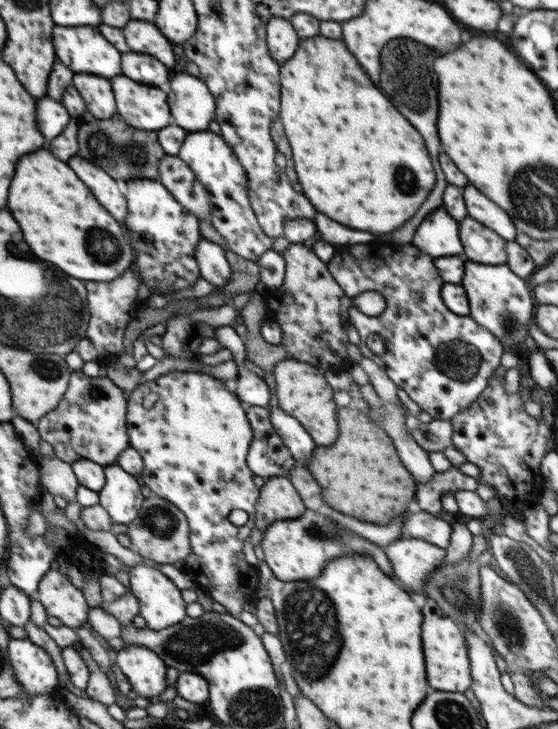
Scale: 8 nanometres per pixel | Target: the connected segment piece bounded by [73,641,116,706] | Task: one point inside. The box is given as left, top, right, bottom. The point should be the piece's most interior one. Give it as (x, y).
(99, 688)

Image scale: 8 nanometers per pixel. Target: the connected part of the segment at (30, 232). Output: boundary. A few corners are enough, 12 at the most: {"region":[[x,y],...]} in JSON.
{"region":[[48,150],[20,162],[8,210],[28,246],[112,281],[131,240]]}

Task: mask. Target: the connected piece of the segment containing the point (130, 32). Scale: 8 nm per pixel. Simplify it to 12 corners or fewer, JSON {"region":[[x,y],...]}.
{"region":[[130,20],[124,32],[132,52],[172,68],[172,44],[154,24]]}

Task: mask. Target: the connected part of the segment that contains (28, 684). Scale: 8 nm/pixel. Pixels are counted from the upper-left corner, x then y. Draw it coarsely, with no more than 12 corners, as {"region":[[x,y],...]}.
{"region":[[11,639],[12,672],[26,698],[58,686],[52,658],[30,639]]}

